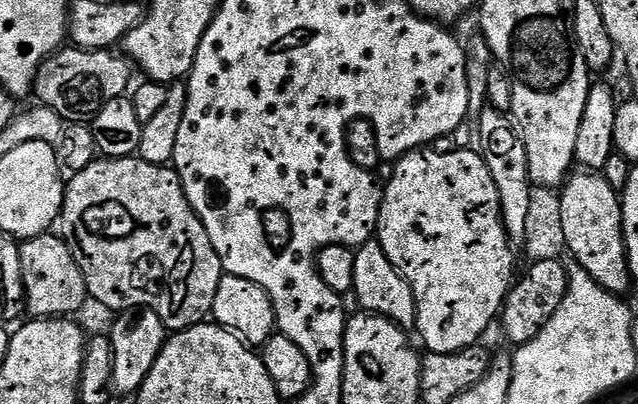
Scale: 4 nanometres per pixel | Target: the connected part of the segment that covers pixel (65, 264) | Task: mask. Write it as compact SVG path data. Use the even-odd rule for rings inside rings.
M51 232L41 237L31 237L20 245L20 262L22 263L22 283L26 313L32 319L68 319L89 300L88 288L82 271L70 255L63 237Z

